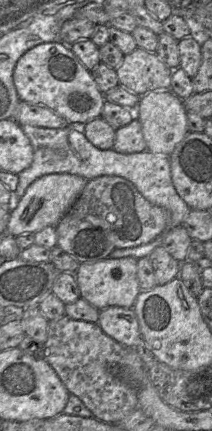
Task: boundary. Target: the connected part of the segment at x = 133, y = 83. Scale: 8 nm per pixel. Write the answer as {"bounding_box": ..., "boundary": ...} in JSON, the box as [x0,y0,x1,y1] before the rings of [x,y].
{"bounding_box":[116,47,172,97],"boundary":[[[139,47],[124,55],[116,68],[119,84],[139,97],[150,91],[170,89],[172,71],[156,52]]]}

